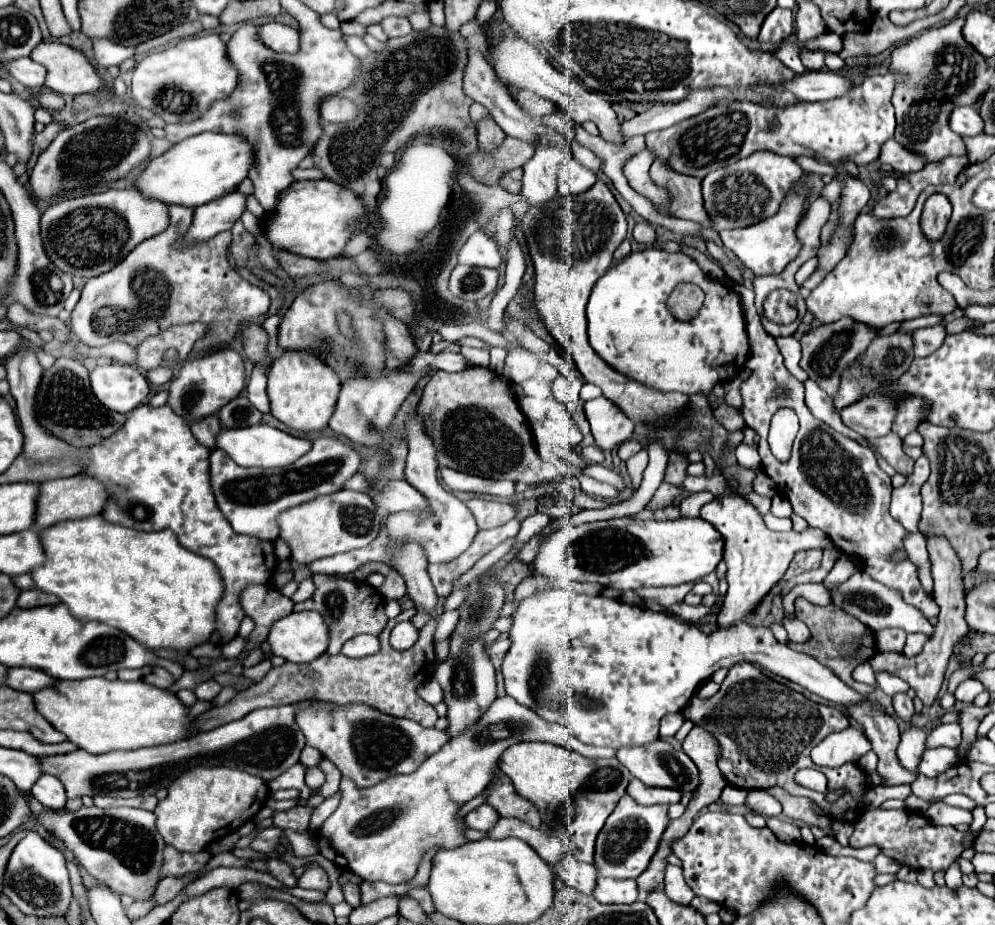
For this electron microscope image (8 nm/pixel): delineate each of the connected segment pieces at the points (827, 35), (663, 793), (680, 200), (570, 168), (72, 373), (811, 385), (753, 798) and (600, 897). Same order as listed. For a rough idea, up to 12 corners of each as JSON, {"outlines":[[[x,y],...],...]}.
{"outlines":[[[822,32],[806,42],[806,48],[840,52],[842,40],[836,32]],[[640,780],[628,784],[628,794],[638,804],[680,802],[674,788],[654,788]],[[654,160],[650,176],[672,194],[670,214],[710,226],[700,180]],[[578,160],[558,168],[558,194],[582,194],[596,182]],[[76,358],[44,370],[36,416],[76,448],[126,422],[96,400]],[[804,382],[806,406],[818,420],[854,442],[874,448],[840,420],[830,396],[816,382]],[[750,790],[744,806],[766,818],[782,812],[766,790]],[[598,878],[592,896],[602,904],[638,900],[636,880]]]}

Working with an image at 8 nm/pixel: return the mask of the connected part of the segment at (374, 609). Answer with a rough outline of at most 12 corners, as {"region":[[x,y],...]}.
{"region":[[316,574],[316,610],[330,628],[326,654],[358,634],[378,636],[388,618],[376,588]]}

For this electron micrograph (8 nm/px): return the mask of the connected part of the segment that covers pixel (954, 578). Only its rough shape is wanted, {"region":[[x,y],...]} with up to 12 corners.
{"region":[[948,540],[928,542],[934,640],[914,658],[876,652],[874,672],[906,680],[936,704],[954,644],[970,630],[964,584]]}

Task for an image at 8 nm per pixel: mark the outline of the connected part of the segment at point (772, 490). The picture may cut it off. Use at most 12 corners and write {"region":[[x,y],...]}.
{"region":[[758,472],[752,488],[760,496],[772,498],[776,494],[776,484]]}

